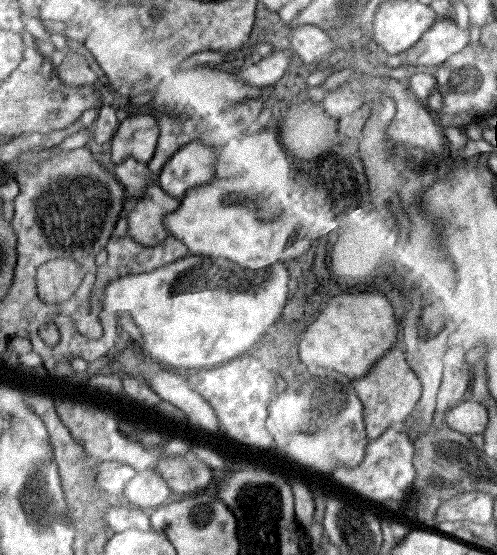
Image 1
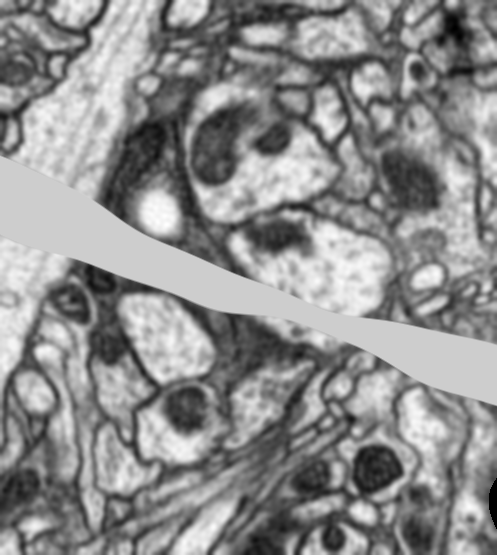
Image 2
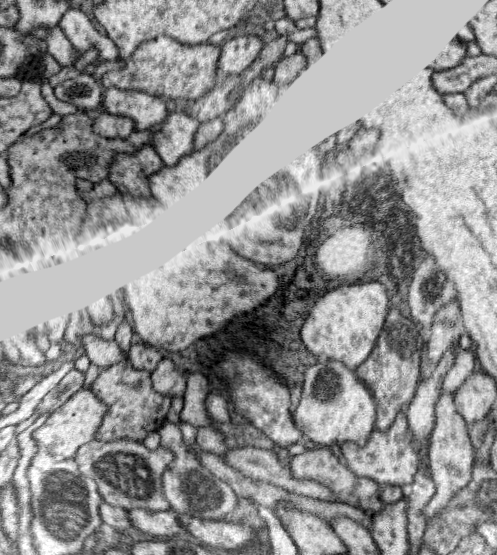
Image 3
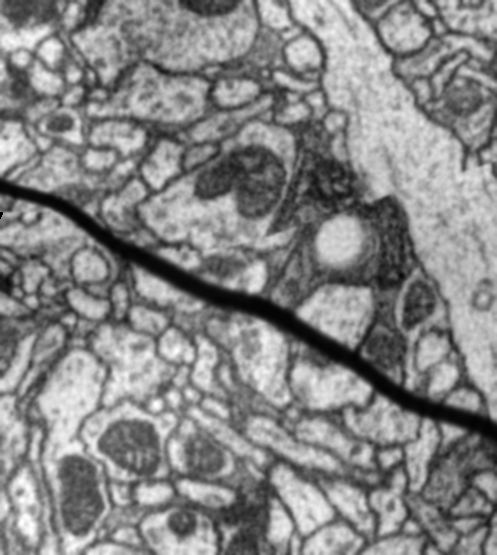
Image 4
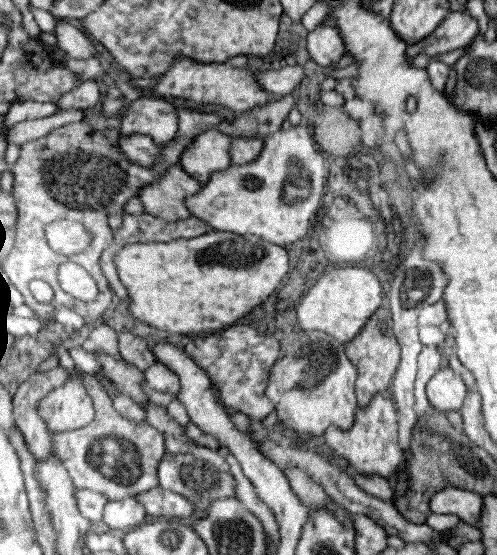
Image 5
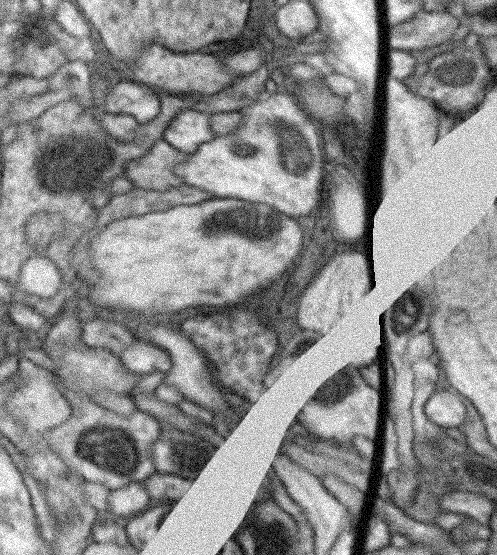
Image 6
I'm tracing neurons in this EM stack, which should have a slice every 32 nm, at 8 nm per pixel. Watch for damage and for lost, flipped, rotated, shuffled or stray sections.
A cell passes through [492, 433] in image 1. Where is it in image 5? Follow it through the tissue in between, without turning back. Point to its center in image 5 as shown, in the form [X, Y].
[472, 415]

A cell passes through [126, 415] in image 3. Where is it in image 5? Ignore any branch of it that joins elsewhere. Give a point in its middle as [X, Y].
[128, 381]

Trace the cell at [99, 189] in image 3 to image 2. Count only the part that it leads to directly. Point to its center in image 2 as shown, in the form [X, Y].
[376, 202]

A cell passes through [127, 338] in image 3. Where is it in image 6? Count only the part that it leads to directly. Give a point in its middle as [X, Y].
[67, 332]

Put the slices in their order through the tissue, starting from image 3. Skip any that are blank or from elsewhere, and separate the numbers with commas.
3, 4, 2, 6, 5, 1

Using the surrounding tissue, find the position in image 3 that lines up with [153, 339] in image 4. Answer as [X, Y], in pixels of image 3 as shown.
[149, 376]

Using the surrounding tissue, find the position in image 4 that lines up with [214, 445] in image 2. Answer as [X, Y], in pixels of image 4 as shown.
[295, 394]

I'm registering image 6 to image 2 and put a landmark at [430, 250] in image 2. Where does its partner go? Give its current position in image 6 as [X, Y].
[40, 240]

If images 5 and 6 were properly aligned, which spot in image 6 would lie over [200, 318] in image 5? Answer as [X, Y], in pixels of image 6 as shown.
[204, 292]

